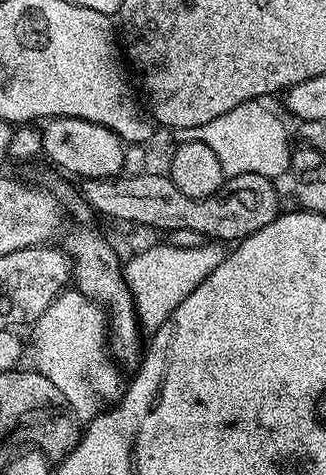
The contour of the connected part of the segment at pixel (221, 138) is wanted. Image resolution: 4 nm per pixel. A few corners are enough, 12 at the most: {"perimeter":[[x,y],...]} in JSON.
{"perimeter":[[255,99],[176,128],[201,141],[228,178],[279,179],[292,166],[284,123]]}

